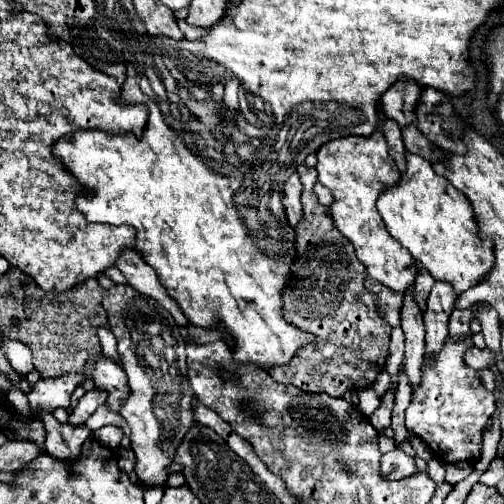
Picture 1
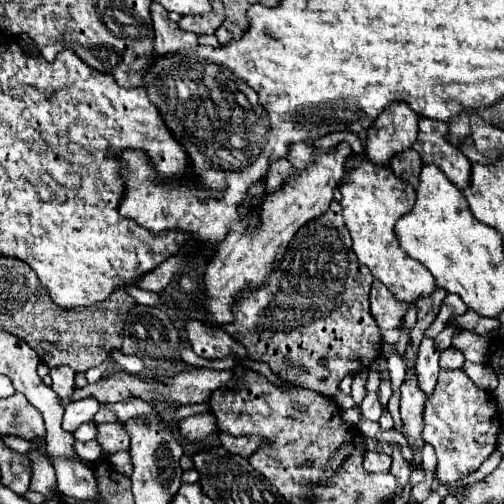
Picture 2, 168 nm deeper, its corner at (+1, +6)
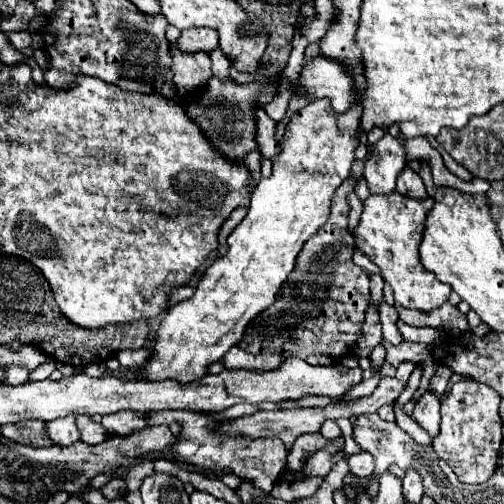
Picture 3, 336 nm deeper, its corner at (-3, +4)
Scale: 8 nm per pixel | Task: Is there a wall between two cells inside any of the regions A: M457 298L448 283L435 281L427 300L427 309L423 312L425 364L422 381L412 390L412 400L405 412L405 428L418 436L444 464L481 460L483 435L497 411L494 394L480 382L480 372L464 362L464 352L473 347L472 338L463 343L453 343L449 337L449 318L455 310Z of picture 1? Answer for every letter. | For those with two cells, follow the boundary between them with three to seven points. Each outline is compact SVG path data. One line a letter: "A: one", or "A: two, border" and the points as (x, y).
A: two, border (450, 338), (442, 346), (434, 359), (425, 360)

